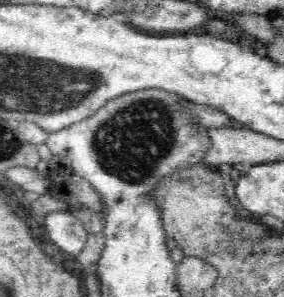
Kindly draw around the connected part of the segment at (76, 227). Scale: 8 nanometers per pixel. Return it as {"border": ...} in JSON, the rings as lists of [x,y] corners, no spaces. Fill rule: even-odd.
{"border":[[[69,210],[51,211],[40,218],[40,221],[50,239],[65,252],[77,255],[85,248],[89,234],[81,221],[71,215]]]}

